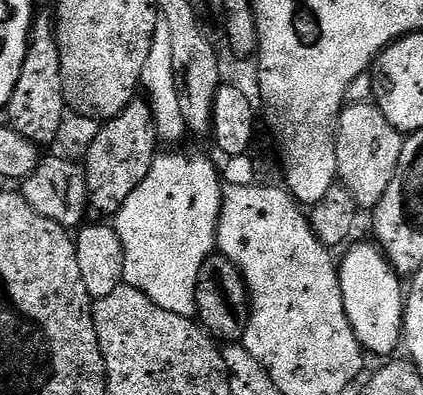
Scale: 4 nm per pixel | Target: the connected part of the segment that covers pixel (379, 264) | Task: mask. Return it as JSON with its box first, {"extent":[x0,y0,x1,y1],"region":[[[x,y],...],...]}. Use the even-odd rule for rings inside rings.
{"extent":[337,242,405,357],"region":[[[374,242],[350,247],[346,248],[348,251],[343,264],[337,267],[339,292],[343,298],[343,313],[347,316],[347,324],[353,329],[356,344],[364,352],[367,350],[371,355],[387,355],[383,357],[394,356],[398,347],[400,350],[404,338],[405,287],[399,284],[401,276]]]}

